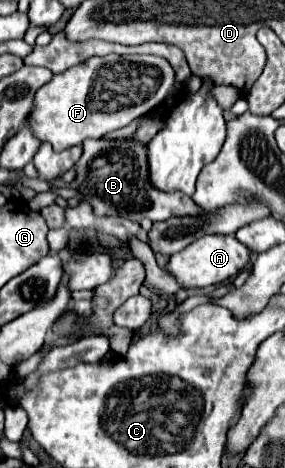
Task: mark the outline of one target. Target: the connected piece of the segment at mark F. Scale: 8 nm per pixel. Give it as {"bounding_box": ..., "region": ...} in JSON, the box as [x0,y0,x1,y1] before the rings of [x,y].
{"bounding_box":[28,55,176,151],"region":[[[104,55],[104,57],[90,57],[84,63],[78,63],[64,73],[52,77],[50,83],[42,85],[34,97],[34,111],[28,121],[32,129],[36,129],[36,137],[42,141],[52,143],[56,151],[82,145],[84,139],[100,139],[116,129],[126,127],[136,117],[142,117],[162,105],[166,97],[170,97],[176,89],[176,73],[168,61],[158,55]]]}

